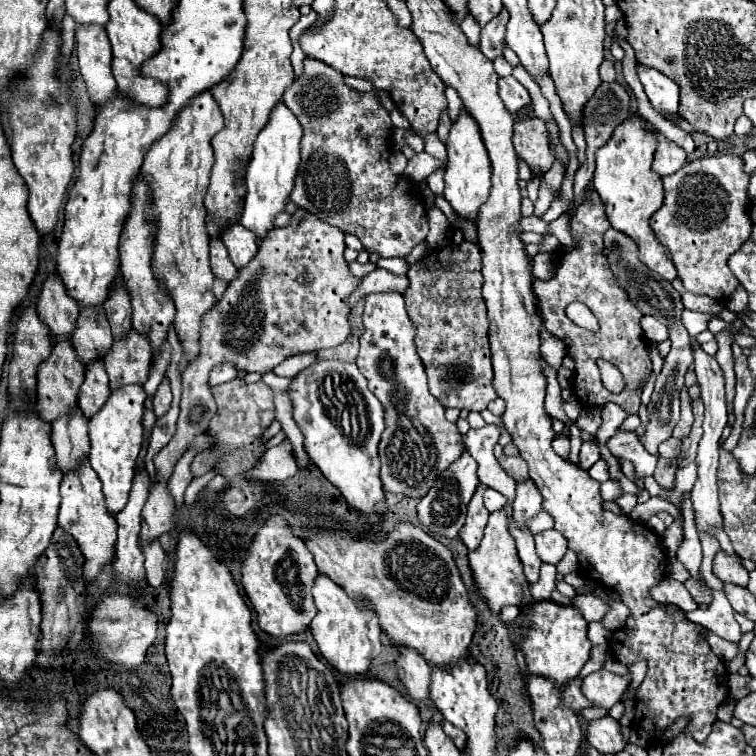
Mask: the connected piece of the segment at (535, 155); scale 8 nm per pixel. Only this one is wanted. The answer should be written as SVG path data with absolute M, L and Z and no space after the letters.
M524 118L514 122L514 148L532 174L544 174L554 164L554 156L546 142L546 124L540 118Z

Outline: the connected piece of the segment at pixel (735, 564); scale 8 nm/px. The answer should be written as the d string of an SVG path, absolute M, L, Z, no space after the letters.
M718 552L714 558L712 572L724 582L724 584L736 584L736 586L746 586L748 584L748 570L738 562L738 558L726 556L724 552Z

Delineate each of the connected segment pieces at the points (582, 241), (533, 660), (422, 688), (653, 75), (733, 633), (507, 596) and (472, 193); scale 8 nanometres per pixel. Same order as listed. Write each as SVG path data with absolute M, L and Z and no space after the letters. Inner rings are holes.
M586 190L586 200L580 208L576 208L576 214L572 218L572 232L578 240L578 248L568 248L568 254L558 256L556 262L556 274L554 278L540 282L534 282L534 292L538 296L538 306L542 310L542 320L546 330L564 342L566 356L574 360L574 384L572 392L578 398L578 402L584 408L604 406L608 402L616 402L622 406L628 414L638 414L640 408L640 384L650 376L652 372L652 360L648 356L648 340L644 338L644 332L640 328L640 310L632 304L626 290L616 282L614 274L610 274L608 260L602 254L602 236L610 228L610 222L604 214L602 200L598 198L596 190ZM570 302L584 302L592 314L598 318L600 332L592 334L580 326L576 326L564 312ZM598 358L610 360L624 376L626 388L622 394L610 394L602 382L600 382L600 370L596 366Z
M544 600L536 602L530 612L532 628L524 642L518 644L518 650L524 654L528 674L544 674L556 682L574 678L590 658L592 642L586 636L588 622L576 606L560 606L556 602Z
M398 650L396 668L398 668L398 676L402 684L406 686L408 696L416 702L430 704L432 668L424 662L424 658L418 658L414 650Z
M638 66L638 78L644 84L648 100L652 108L666 120L678 116L678 84L658 70L646 70L646 66Z
M710 590L710 592L714 596L712 604L706 610L698 608L698 610L688 612L688 620L704 626L706 630L716 632L720 638L724 638L728 642L738 644L742 638L742 630L734 618L734 610L732 610L728 598L724 596L724 592L716 592L716 590Z
M498 510L494 514L490 514L490 522L484 530L484 538L482 538L478 550L468 554L468 562L470 562L470 570L472 570L478 598L492 612L500 612L500 608L520 602L522 582L526 582L526 578L522 572L522 562L520 562L518 552L516 552L516 542L508 532L506 510Z
M462 110L458 120L452 124L446 150L448 150L448 166L444 172L444 184L446 184L444 198L450 202L450 206L458 218L462 218L466 222L476 222L478 214L480 214L480 206L490 196L492 166L490 166L486 148L480 140L478 124L470 118L470 114L466 114L466 110Z

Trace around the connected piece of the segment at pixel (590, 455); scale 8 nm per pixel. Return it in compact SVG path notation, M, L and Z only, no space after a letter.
M586 440L582 444L582 450L580 450L580 466L582 466L582 470L590 470L598 460L600 460L598 444L594 440Z

